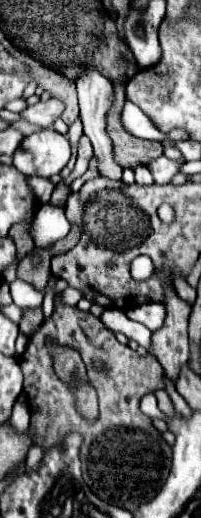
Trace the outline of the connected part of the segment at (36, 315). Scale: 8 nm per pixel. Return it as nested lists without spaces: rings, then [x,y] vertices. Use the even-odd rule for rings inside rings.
[[[41,308],[34,310],[25,310],[24,316],[19,324],[19,330],[21,333],[28,337],[43,323],[43,312]]]

